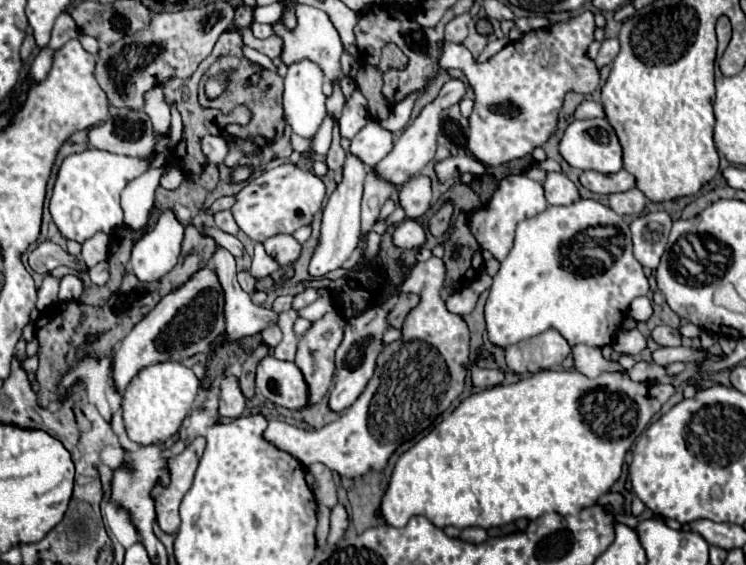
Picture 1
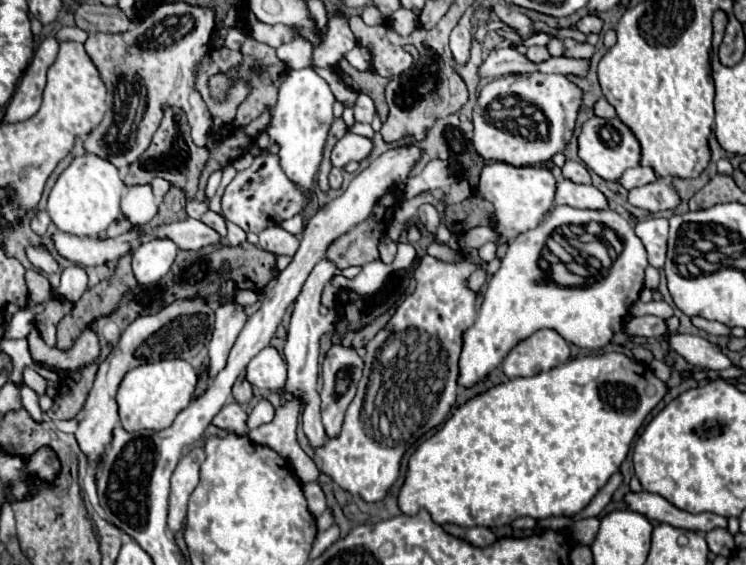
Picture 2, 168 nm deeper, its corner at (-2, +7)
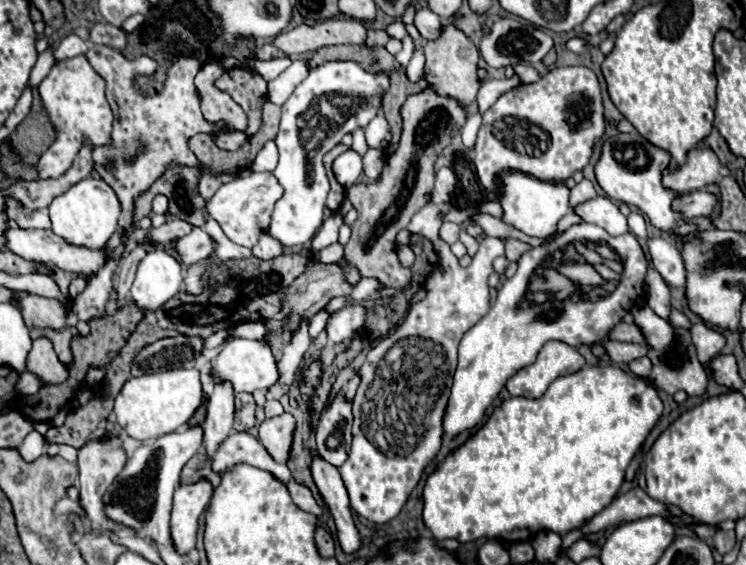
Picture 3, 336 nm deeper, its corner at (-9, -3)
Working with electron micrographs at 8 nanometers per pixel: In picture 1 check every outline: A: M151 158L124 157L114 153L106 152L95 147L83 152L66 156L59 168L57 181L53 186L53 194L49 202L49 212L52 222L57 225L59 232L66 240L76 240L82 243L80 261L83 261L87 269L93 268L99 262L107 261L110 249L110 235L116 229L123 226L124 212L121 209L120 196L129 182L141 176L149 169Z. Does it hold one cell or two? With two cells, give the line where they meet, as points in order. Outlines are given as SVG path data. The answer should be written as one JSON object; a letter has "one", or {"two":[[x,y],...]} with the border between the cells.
{"A":{"two":[[109,235],[103,231],[97,231],[82,243]]}}

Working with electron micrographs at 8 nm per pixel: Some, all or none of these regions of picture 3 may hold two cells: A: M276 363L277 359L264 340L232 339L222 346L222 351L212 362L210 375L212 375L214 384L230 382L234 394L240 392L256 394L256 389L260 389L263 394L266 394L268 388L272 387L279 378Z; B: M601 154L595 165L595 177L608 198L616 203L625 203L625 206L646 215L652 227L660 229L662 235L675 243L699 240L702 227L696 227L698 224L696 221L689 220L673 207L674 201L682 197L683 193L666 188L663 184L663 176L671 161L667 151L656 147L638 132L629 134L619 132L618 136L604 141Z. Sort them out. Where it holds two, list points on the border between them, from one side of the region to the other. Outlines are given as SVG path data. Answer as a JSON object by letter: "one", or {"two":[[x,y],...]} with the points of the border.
{"A":"one","B":"one"}

